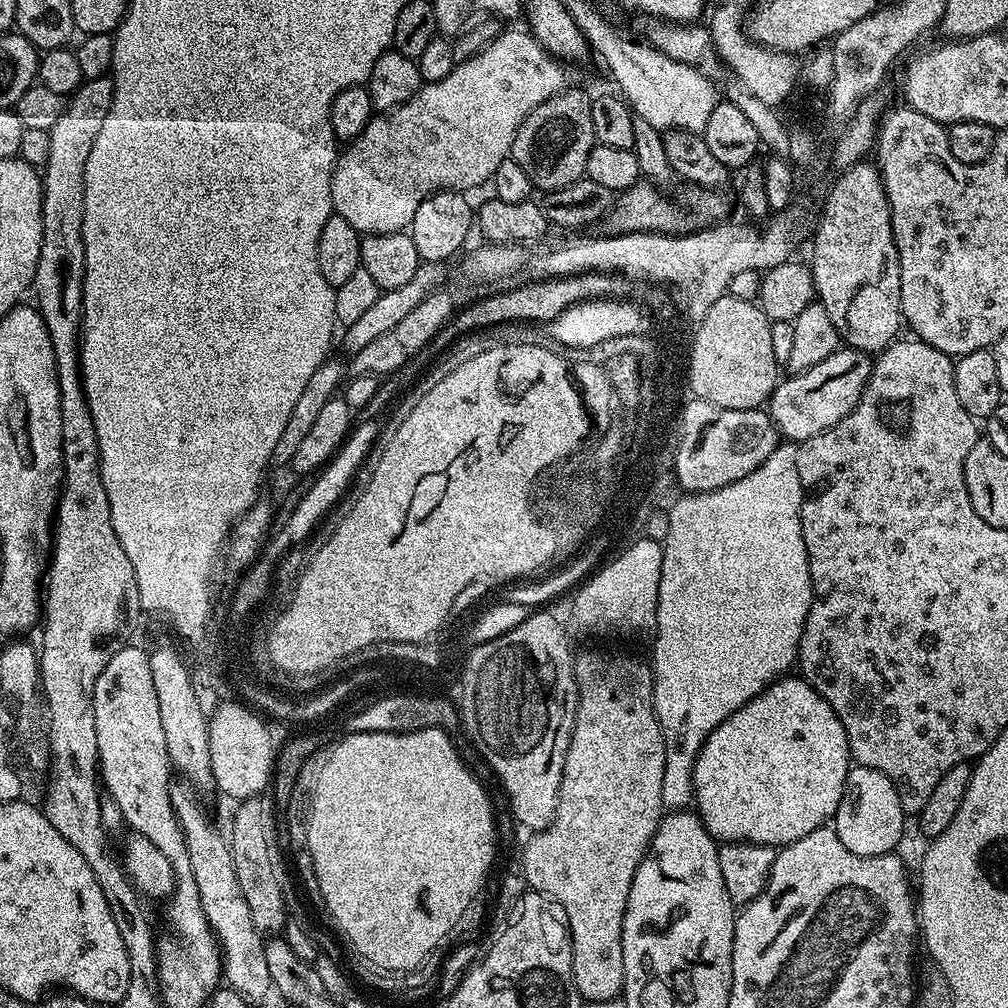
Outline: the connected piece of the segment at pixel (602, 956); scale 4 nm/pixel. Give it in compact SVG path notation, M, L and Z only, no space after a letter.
M584 652L575 657L576 665L576 715L572 721L572 737L566 750L562 782L560 783L560 801L554 818L541 832L529 835L528 845L524 848L524 857L519 867L522 869L527 887L533 892L548 896L562 910L566 910L568 933L572 936L572 981L578 990L581 1001L606 1002L617 999L624 990L624 963L622 962L622 926L626 914L626 902L630 898L630 886L642 858L652 845L656 827L660 825L666 809L662 802L662 778L666 769L666 748L663 746L662 730L652 705L652 670L636 656L623 656L620 652Z

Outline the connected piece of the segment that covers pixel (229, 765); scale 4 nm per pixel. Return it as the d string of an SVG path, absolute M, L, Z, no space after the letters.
M247 703L219 704L210 716L210 766L214 770L217 789L239 802L259 796L269 787L274 775L274 761L277 749L272 748L272 736L268 728L259 720L261 717Z

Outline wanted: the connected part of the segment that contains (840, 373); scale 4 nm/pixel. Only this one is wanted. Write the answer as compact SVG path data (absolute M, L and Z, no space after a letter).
M844 346L830 354L830 358L822 358L818 366L789 375L789 380L781 379L766 405L781 437L788 442L799 442L814 438L814 434L822 434L830 430L830 426L842 422L842 418L854 410L870 378L873 363L869 353Z

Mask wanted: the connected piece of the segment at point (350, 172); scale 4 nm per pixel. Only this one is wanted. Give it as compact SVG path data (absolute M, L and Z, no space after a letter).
M502 31L500 35L494 37L491 44L485 45L480 52L473 54L468 61L457 63L456 68L450 70L450 74L446 74L446 78L442 78L433 84L425 83L421 86L418 94L414 94L414 98L407 100L401 108L392 109L390 114L373 115L372 121L366 126L366 130L362 130L362 134L358 134L358 138L347 141L343 145L342 151L336 157L336 165L332 171L333 213L346 218L346 222L350 222L350 226L354 226L354 230L364 236L394 234L395 232L411 229L414 222L414 214L418 214L418 206L422 206L422 202L426 202L426 198L430 198L436 192L468 190L464 188L476 188L479 184L487 185L492 179L494 170L498 170L499 164L503 160L509 159L512 143L518 134L518 126L528 117L530 110L542 106L542 102L546 102L550 97L557 96L558 93L564 91L566 81L564 81L563 67L565 68L565 65L559 59L556 59L555 56L552 56L530 31Z

